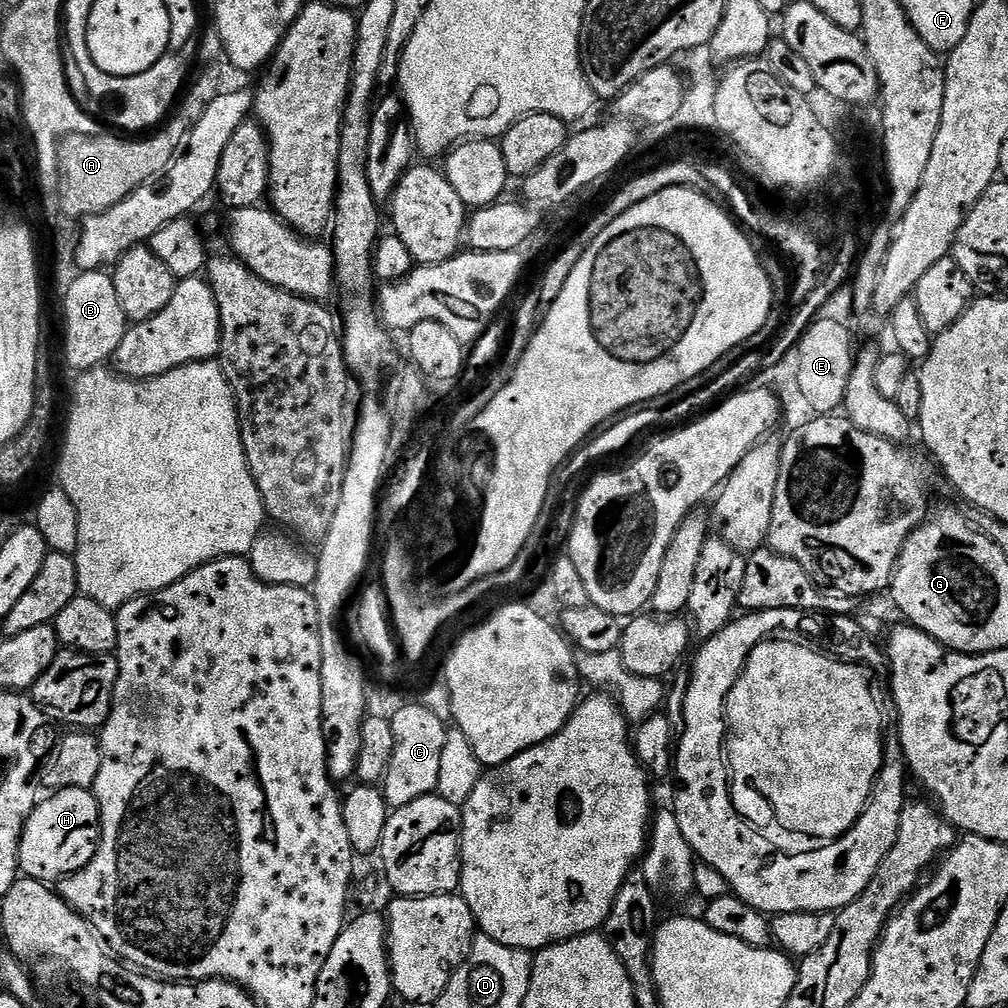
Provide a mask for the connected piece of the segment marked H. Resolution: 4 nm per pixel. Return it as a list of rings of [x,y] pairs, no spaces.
[[[78,786],[57,789],[46,800],[41,799],[27,819],[19,842],[20,872],[31,880],[47,884],[55,883],[65,876],[79,872],[91,862],[100,844],[100,807],[91,791]]]

